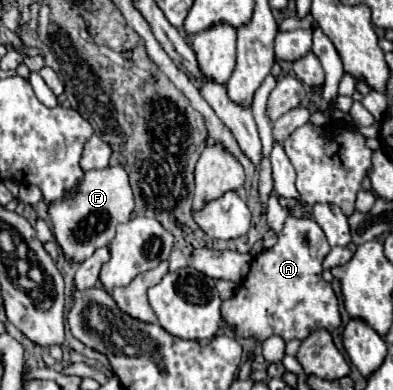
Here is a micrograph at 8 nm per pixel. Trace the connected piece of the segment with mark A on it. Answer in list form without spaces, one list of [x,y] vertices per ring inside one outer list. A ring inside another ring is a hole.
[[[289,216],[278,234],[278,242],[260,252],[252,264],[250,272],[244,278],[244,282],[238,286],[236,294],[222,302],[222,322],[233,332],[242,338],[268,338],[268,336],[279,335],[286,343],[290,340],[306,340],[314,330],[328,330],[332,332],[342,324],[340,320],[340,306],[338,298],[332,290],[332,286],[322,278],[322,260],[330,252],[328,240],[322,232],[322,228],[311,218],[294,218]]]

